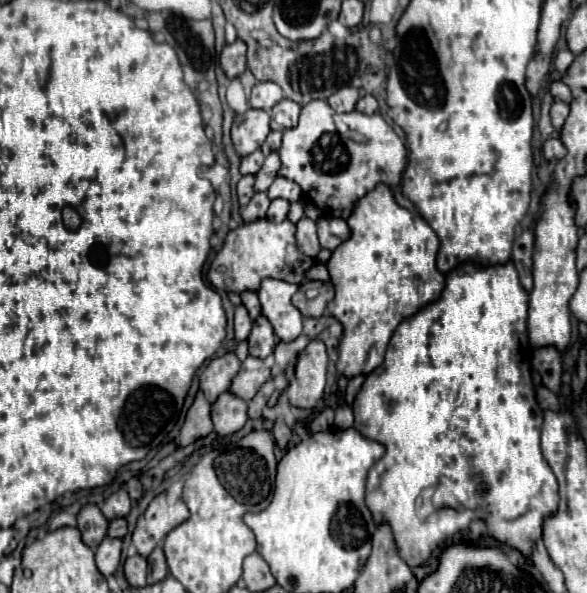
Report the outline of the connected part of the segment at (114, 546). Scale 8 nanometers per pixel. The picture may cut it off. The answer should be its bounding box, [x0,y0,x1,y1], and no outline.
[96,537,122,577]

